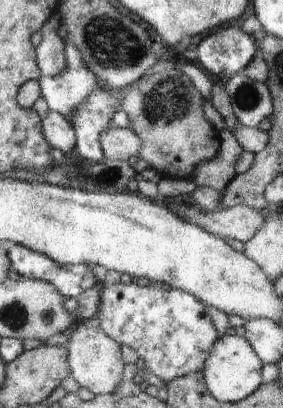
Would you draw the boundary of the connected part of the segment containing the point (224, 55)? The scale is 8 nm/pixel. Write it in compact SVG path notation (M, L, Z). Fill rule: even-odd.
M233 27L220 28L195 43L198 65L215 81L224 81L246 68L256 54L252 36Z

